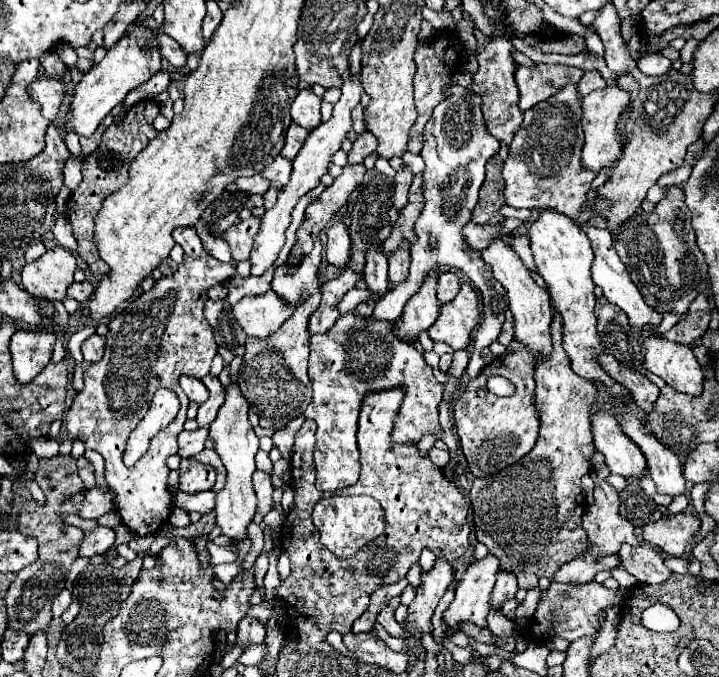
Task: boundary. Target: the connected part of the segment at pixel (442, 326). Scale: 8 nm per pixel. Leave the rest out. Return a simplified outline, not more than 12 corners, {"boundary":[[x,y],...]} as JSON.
{"boundary":[[462,283],[430,327],[432,341],[468,345],[478,321],[478,295]]}

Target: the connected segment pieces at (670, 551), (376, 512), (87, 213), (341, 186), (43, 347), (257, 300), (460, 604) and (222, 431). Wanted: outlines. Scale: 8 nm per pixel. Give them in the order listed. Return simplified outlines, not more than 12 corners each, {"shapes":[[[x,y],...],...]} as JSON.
{"shapes":[[[678,513],[646,525],[642,539],[660,553],[690,559],[700,519]],[[330,495],[312,521],[338,559],[382,535],[372,497]],[[142,99],[110,125],[84,159],[84,179],[66,217],[94,277],[94,213],[126,185],[130,163],[158,135],[154,99]],[[346,165],[342,175],[308,205],[292,249],[296,263],[362,183],[366,167]],[[16,331],[14,375],[30,383],[48,363],[50,331]],[[272,289],[232,307],[244,333],[266,339],[294,307]],[[488,553],[470,563],[444,611],[446,627],[484,627],[500,569]],[[232,381],[208,439],[226,467],[216,523],[236,541],[256,511],[258,437]]]}

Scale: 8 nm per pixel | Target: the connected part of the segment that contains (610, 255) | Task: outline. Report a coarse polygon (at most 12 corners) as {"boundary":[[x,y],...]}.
{"boundary":[[588,221],[594,249],[592,279],[632,327],[658,325],[662,315],[644,303],[630,281],[610,231]]}

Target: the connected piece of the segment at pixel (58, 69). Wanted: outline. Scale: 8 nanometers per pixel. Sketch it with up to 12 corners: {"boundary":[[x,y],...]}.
{"boundary":[[46,51],[40,57],[46,77],[62,79],[66,65],[56,51]]}

